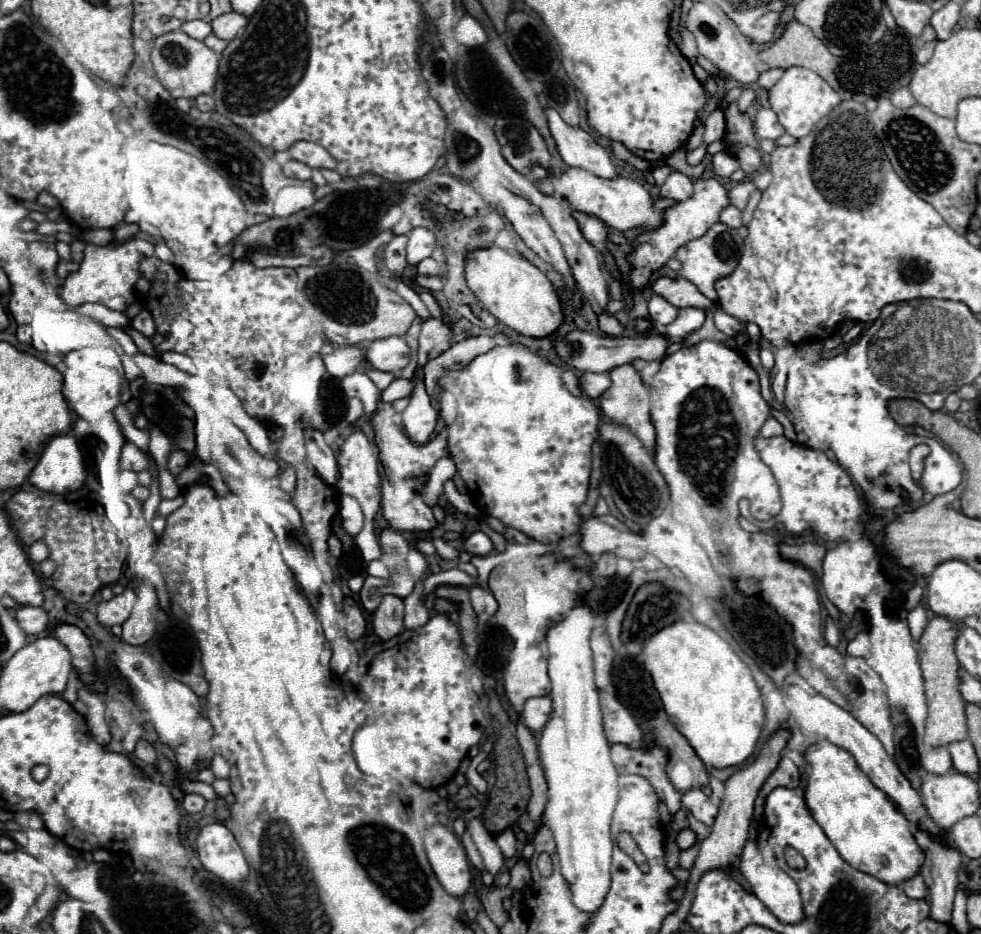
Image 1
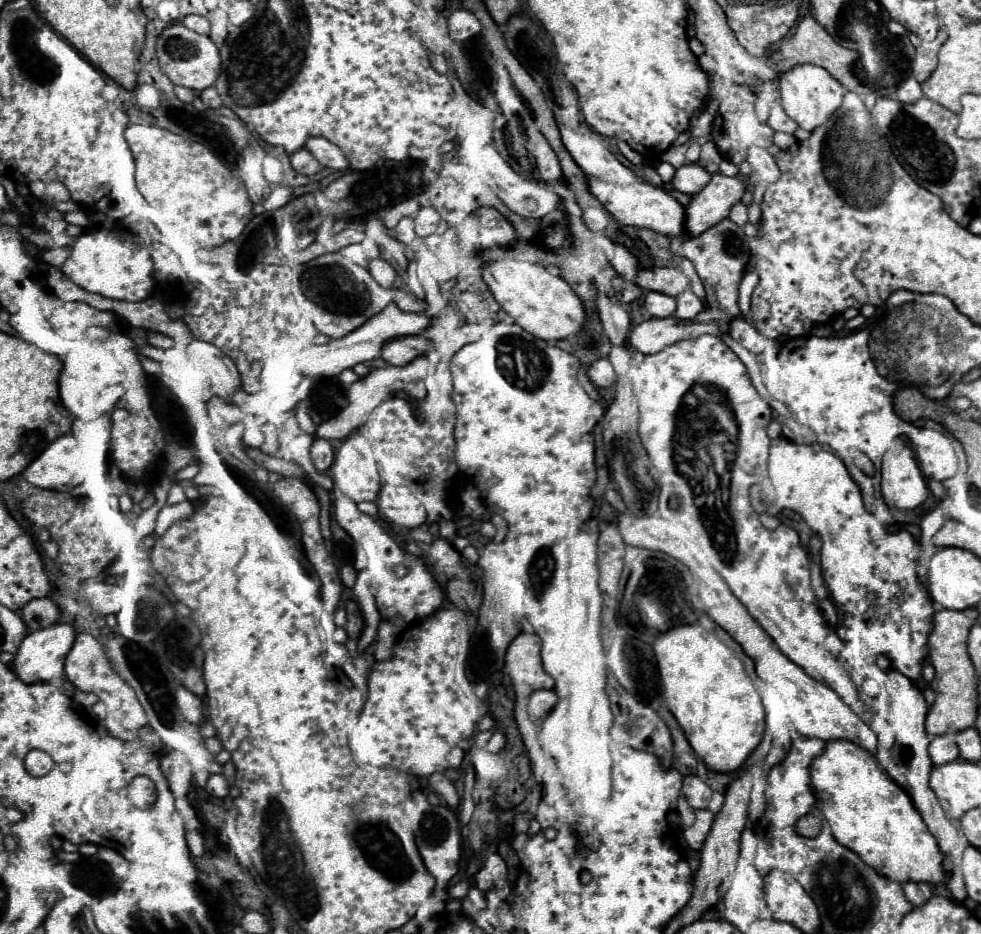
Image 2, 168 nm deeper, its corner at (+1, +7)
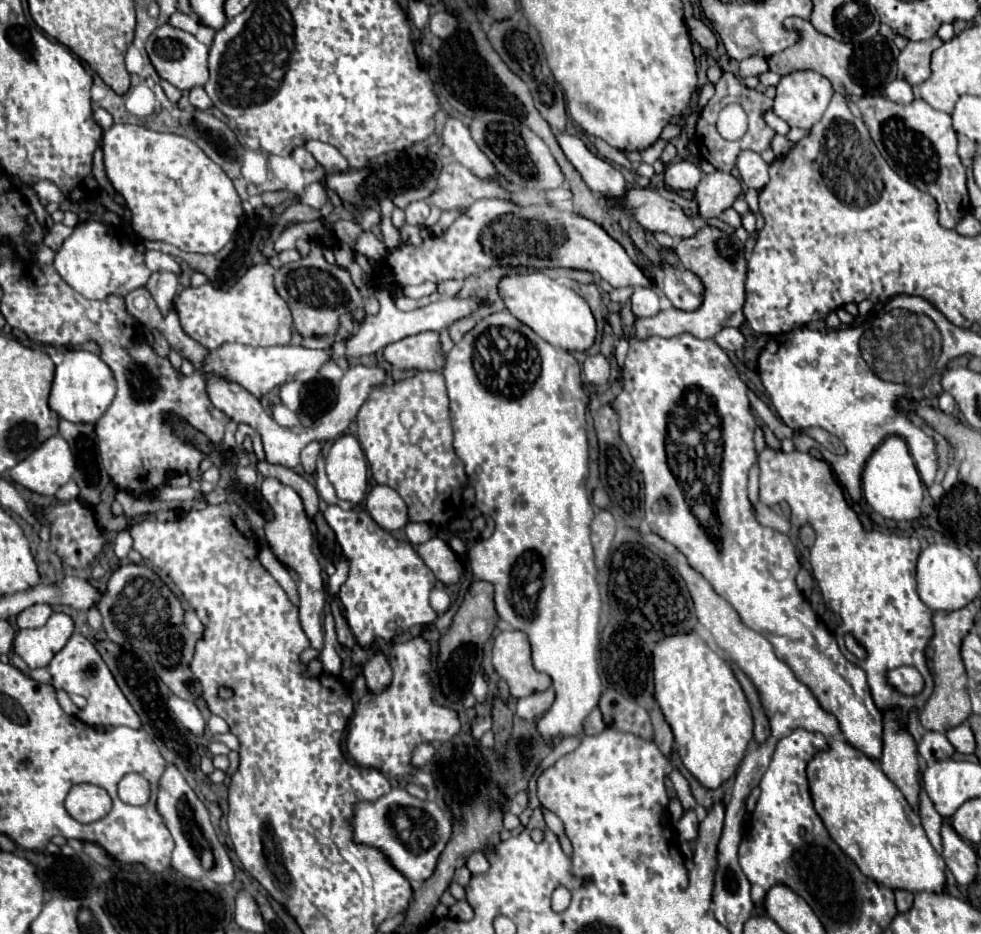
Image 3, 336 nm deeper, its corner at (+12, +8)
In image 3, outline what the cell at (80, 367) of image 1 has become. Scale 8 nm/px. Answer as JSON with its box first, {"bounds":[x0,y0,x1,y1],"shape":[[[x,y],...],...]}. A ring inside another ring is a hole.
{"bounds":[48,350,116,424],"shape":[[[68,350],[64,354],[64,362],[56,366],[48,406],[68,422],[94,424],[100,418],[100,414],[104,414],[104,410],[110,406],[114,394],[116,394],[116,380],[110,368],[100,360],[100,356],[86,350]]]}

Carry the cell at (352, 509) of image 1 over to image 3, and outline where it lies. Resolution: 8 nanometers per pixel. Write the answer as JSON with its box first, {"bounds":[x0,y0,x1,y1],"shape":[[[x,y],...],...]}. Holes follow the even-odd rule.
{"bounds":[324,506,438,648],"shape":[[[328,506],[324,518],[334,530],[344,558],[350,562],[348,578],[338,596],[342,602],[342,616],[362,648],[372,648],[376,638],[384,638],[388,642],[412,626],[436,620],[438,614],[428,604],[428,594],[436,584],[436,576],[408,542],[396,540],[364,510]]]}

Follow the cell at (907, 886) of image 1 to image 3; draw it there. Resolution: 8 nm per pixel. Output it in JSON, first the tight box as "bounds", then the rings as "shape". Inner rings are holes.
{"bounds":[896,890,914,912],"shape":[[[896,890],[896,906],[898,906],[898,912],[908,912],[912,908],[912,902],[914,902],[914,894],[912,892]]]}

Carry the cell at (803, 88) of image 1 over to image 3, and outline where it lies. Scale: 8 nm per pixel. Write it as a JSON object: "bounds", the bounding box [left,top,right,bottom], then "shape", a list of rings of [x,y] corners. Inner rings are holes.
{"bounds":[774,70,834,130],"shape":[[[810,70],[788,74],[776,86],[774,112],[790,126],[810,130],[828,108],[834,90],[832,84]]]}

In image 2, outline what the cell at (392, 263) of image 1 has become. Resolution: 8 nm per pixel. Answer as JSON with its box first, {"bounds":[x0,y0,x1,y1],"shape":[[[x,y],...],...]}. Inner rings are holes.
{"bounds":[395,219,415,245],"shape":[[[401,219],[399,221],[399,225],[395,227],[395,237],[401,241],[401,243],[405,243],[405,245],[409,245],[413,239],[415,239],[415,231],[413,231],[413,221],[411,219]]]}

